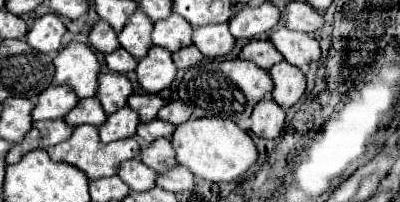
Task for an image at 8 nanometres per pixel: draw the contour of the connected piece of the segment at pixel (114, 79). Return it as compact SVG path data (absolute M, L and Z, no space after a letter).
M103 73L99 77L99 93L97 99L101 101L107 115L119 111L127 105L127 99L133 95L133 85L123 73Z

